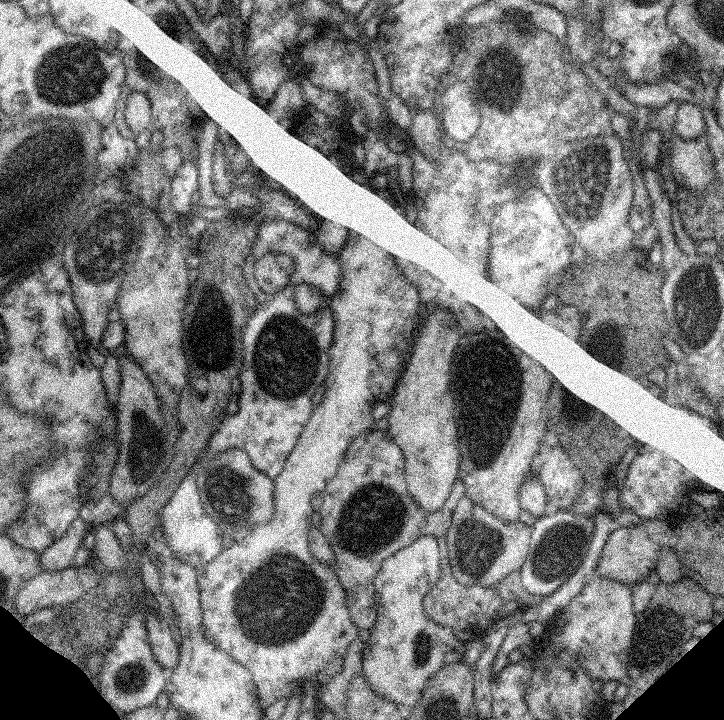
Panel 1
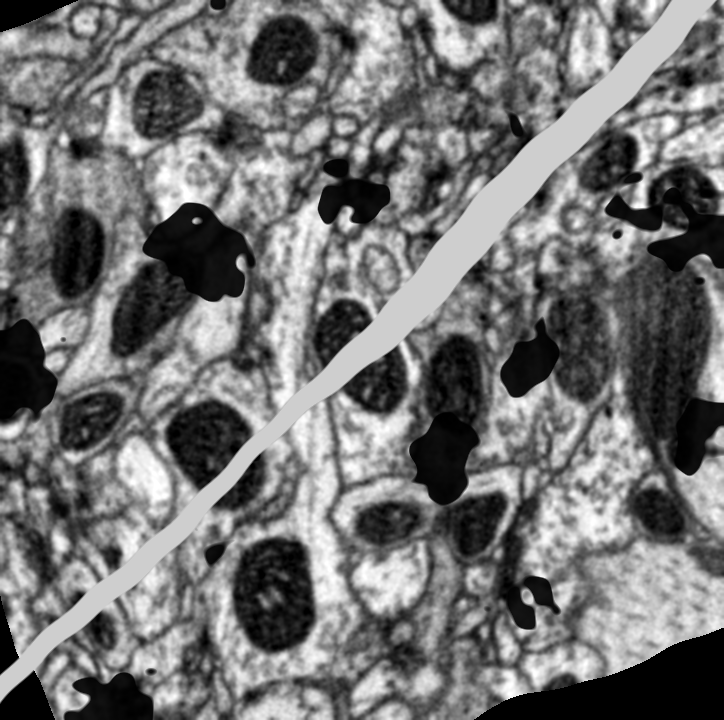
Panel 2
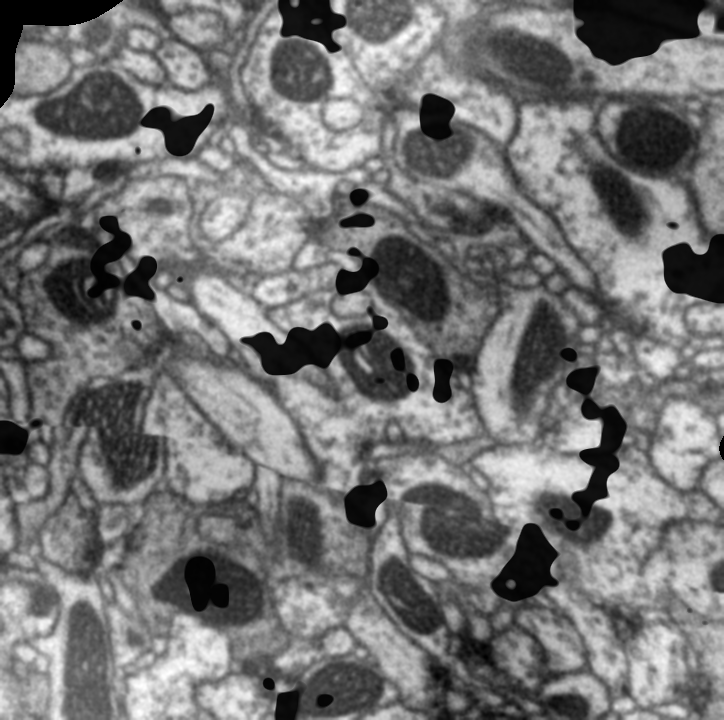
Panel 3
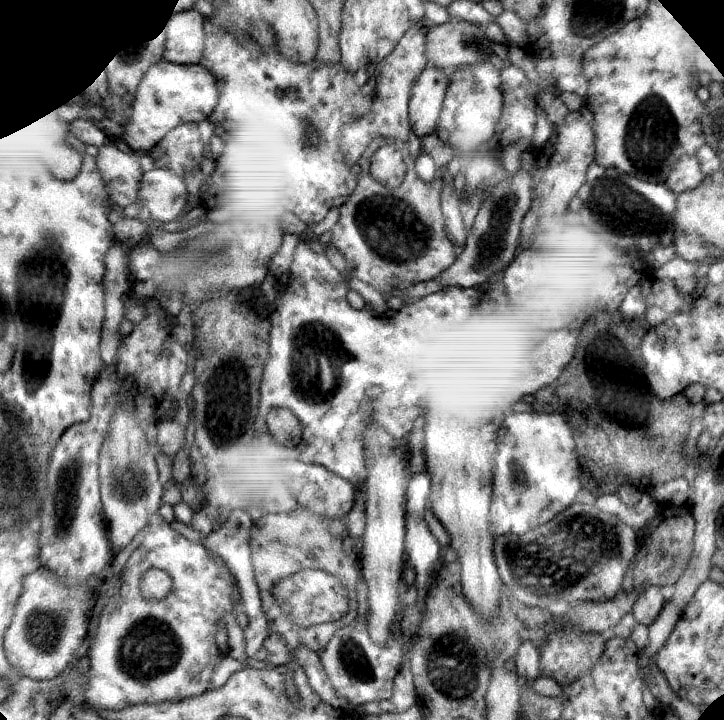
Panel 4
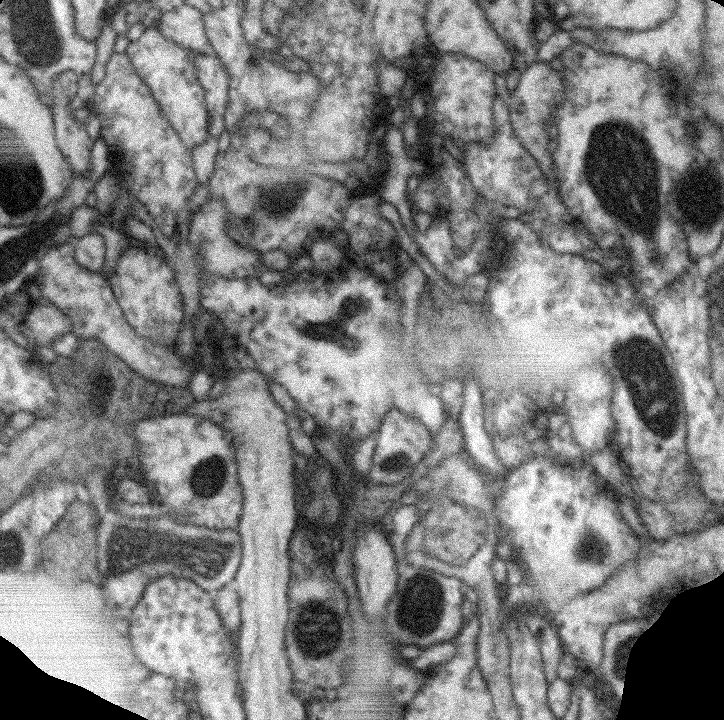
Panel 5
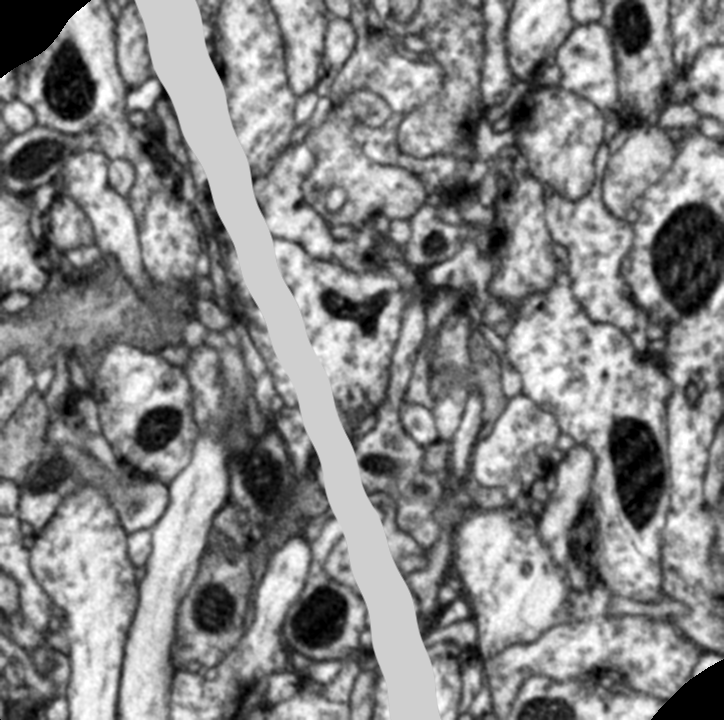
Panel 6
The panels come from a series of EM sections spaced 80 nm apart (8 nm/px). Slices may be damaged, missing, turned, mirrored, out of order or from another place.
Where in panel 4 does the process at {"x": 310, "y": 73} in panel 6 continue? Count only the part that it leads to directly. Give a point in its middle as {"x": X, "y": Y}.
{"x": 472, "y": 107}

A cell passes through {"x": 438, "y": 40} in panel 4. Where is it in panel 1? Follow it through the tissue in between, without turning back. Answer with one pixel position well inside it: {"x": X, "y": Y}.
{"x": 443, "y": 710}

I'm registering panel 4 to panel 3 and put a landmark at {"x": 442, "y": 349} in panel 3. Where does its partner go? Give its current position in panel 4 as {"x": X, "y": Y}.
{"x": 259, "y": 318}

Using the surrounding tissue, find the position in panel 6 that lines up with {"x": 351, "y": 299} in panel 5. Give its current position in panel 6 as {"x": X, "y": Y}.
{"x": 389, "y": 294}

